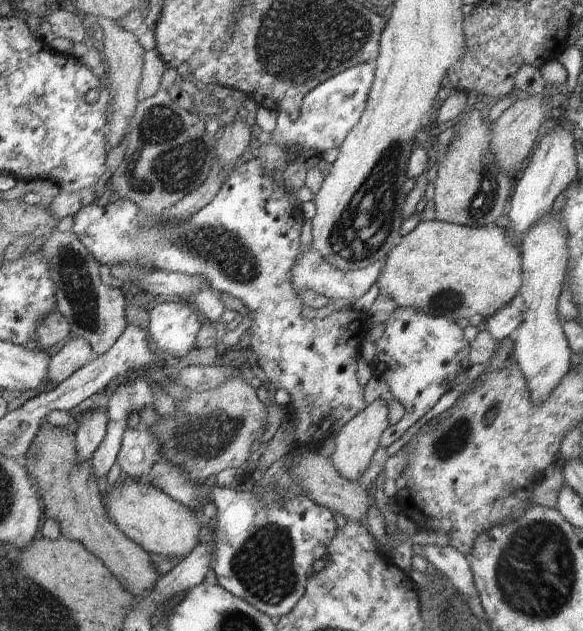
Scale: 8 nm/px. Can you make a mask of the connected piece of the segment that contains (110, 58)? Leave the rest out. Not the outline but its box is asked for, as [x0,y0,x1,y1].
[92,16,145,148]

